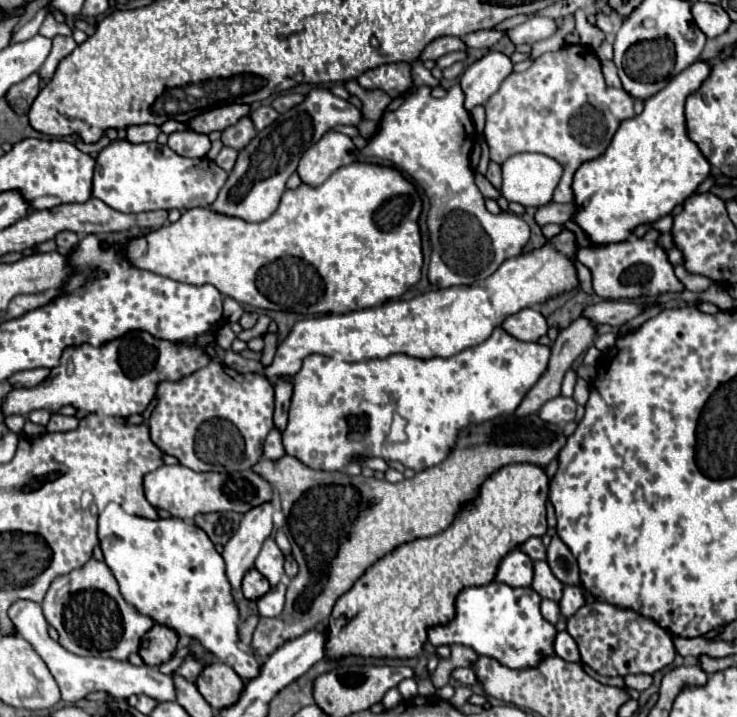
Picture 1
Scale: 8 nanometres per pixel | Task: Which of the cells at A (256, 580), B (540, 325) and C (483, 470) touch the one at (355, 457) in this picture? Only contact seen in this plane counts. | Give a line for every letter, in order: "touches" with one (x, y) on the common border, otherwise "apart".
A: apart
B: touches (516, 337)
C: touches (458, 436)

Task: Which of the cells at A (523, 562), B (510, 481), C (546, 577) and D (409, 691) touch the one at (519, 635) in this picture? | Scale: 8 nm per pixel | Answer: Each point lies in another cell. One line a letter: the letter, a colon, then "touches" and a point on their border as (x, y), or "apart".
A: touches (510, 584)
B: touches (455, 607)
C: touches (536, 591)
D: apart

